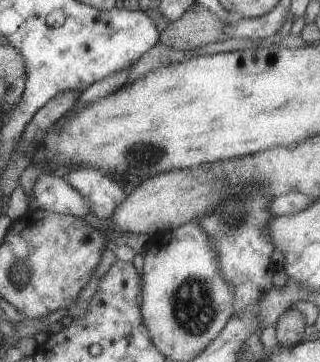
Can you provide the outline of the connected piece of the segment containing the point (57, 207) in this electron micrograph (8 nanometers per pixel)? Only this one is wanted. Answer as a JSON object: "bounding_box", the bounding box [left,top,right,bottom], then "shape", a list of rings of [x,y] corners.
{"bounding_box":[29,172,92,219],"shape":[[[53,172],[42,173],[36,178],[29,208],[82,219],[92,212],[90,200],[75,190],[64,175]]]}

